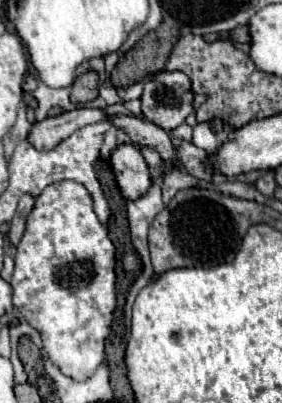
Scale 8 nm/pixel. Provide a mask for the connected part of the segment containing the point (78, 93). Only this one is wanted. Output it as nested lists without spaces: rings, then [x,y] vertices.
[[[89,70],[81,76],[75,78],[73,86],[71,86],[71,102],[73,104],[85,104],[97,98],[97,86],[99,86],[99,78],[95,70]]]

